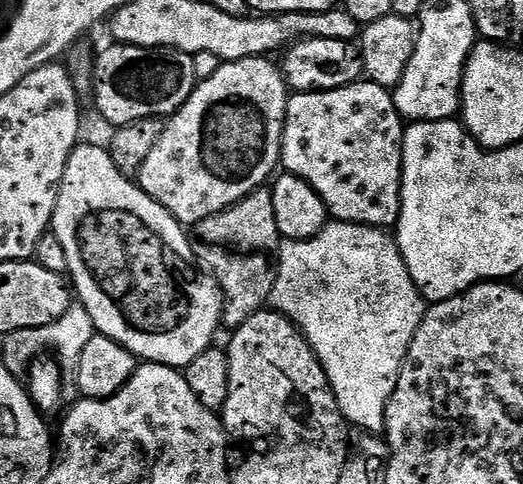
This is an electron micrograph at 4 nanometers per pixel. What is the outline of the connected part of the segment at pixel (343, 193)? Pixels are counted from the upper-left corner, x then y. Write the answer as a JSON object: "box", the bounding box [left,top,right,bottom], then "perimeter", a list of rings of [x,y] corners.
{"box":[281,81,404,229],"perimeter":[[[359,81],[331,91],[294,93],[286,110],[281,166],[312,185],[337,222],[390,229],[402,211],[403,130],[404,120],[398,114],[393,94],[375,83]]]}

